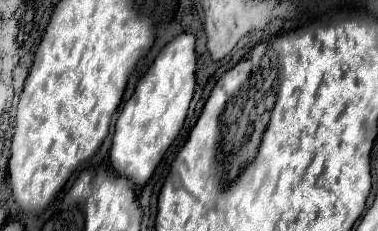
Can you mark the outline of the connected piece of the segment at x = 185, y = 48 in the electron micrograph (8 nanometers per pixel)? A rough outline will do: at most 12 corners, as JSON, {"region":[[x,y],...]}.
{"region":[[194,34],[166,44],[124,104],[110,148],[144,186],[196,88]]}

